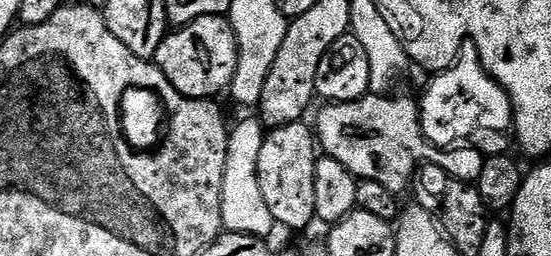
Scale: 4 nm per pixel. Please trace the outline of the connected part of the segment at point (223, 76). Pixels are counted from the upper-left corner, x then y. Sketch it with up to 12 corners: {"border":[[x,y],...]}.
{"border":[[225,16],[166,35],[157,69],[192,100],[217,98],[239,62]]}

